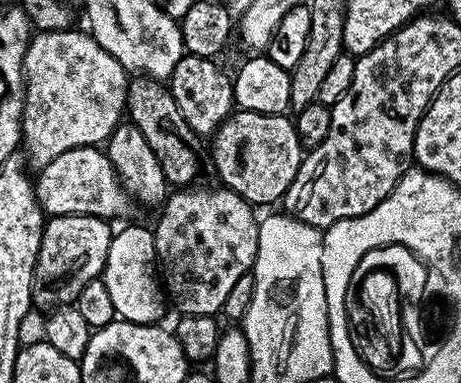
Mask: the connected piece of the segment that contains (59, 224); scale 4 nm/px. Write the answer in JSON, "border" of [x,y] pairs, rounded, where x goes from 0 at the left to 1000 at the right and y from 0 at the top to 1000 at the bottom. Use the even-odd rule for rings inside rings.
{"border":[[[137,561],[100,574],[72,710],[72,796],[78,804],[113,812],[156,799],[171,760],[226,715],[232,655],[247,611],[236,587],[239,580],[226,567],[189,561]]]}

